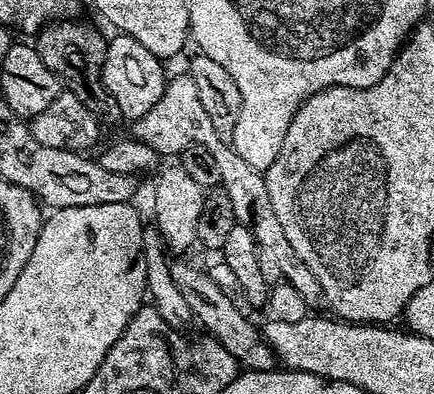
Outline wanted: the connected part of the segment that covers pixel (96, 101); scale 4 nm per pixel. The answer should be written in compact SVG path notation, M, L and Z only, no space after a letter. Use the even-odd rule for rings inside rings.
M64 19L44 25L34 38L35 50L41 55L45 67L49 67L49 71L53 71L53 75L65 86L66 92L81 98L100 122L120 120L117 99L113 99L113 95L109 95L103 85L103 64L108 38L102 37L91 25L75 24L79 23Z

